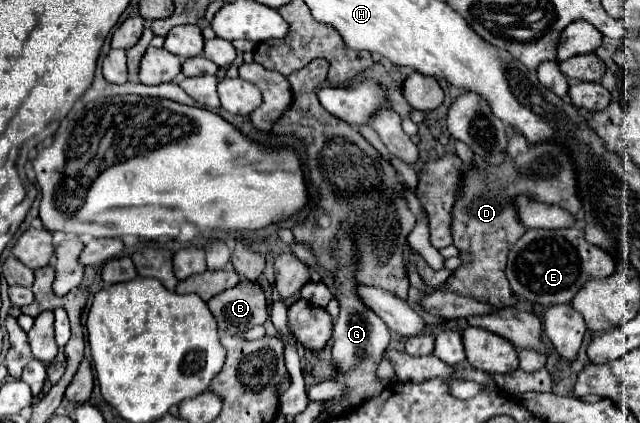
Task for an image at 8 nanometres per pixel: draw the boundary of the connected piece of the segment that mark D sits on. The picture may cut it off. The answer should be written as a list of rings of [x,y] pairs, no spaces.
[[[509,134],[509,156],[503,166],[487,166],[481,158],[463,176],[463,188],[459,200],[453,206],[453,244],[465,254],[465,268],[453,272],[447,278],[447,290],[493,304],[493,306],[515,306],[517,298],[505,278],[505,264],[511,246],[523,236],[525,228],[515,216],[511,196],[525,194],[537,202],[557,204],[571,216],[581,214],[581,202],[577,198],[575,168],[571,158],[557,144],[535,144],[531,146],[523,136]]]

